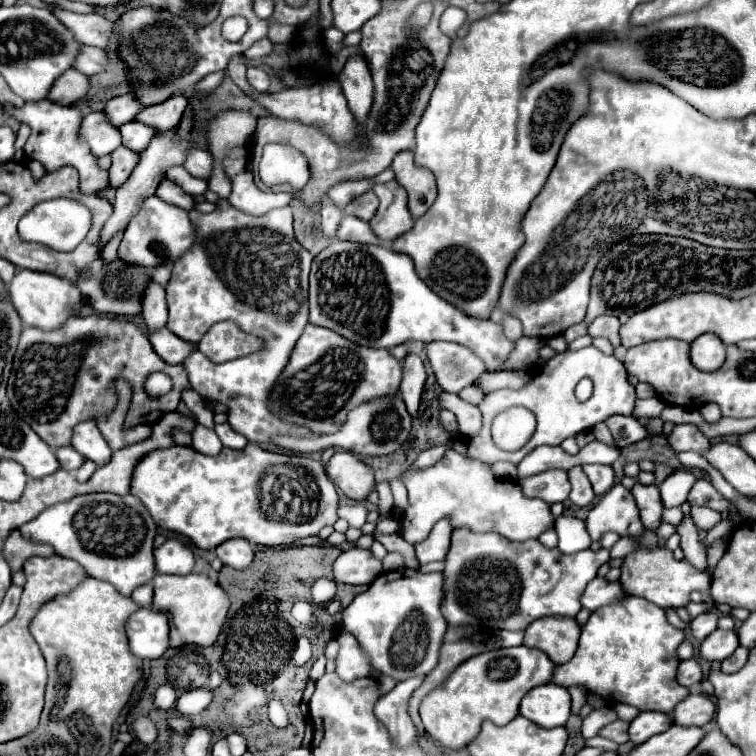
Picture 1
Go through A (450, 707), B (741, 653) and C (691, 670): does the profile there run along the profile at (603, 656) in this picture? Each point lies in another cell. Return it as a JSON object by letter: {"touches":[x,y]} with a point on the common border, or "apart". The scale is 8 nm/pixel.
{"A":{"touches":[552,674]},"B":"apart","C":{"touches":[678,681]}}

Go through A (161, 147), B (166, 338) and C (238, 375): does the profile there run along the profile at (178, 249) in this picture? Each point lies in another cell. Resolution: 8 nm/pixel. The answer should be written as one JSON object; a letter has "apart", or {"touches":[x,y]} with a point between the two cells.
{"A":{"touches":[137,211]},"B":"apart","C":{"touches":[192,242]}}

